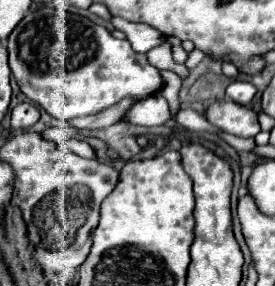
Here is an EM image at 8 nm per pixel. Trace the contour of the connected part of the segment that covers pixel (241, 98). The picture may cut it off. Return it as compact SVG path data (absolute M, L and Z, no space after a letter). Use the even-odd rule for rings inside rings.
M236 80L236 82L232 82L232 84L226 88L226 98L234 100L234 102L238 102L238 104L242 104L242 106L248 106L248 104L252 102L254 94L256 94L256 86L250 84L250 82L244 82L244 80L242 80L242 82Z

